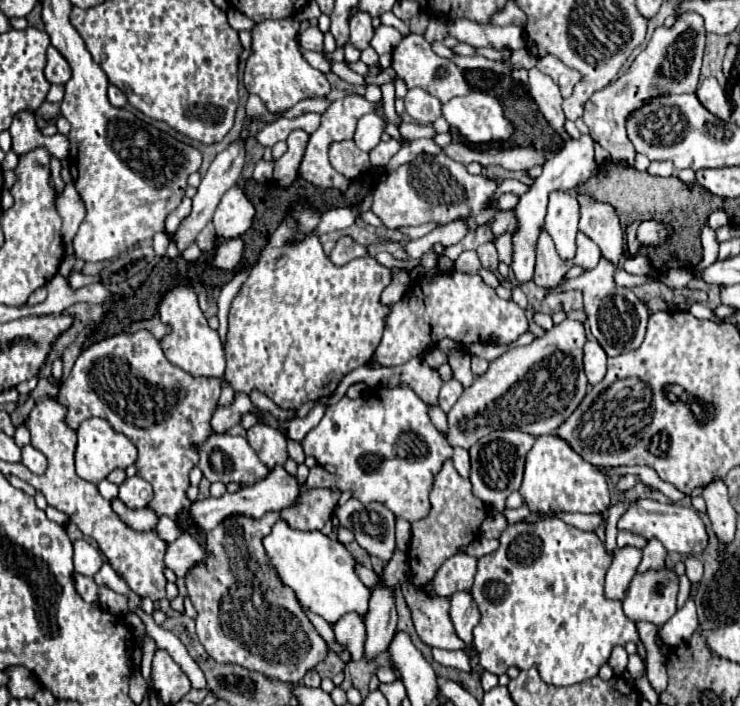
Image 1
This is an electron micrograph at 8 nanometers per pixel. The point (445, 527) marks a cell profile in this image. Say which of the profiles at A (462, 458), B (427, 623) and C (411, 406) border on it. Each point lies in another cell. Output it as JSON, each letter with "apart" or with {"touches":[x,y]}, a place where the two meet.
{"A":{"touches":[457,470]},"B":{"touches":[419,587]},"C":{"touches":[430,493]}}

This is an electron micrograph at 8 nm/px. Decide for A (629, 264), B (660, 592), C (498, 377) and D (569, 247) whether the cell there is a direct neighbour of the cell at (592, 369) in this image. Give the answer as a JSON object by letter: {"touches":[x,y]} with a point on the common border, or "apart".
{"A":"apart","B":"apart","C":{"touches":[582,364]},"D":"apart"}

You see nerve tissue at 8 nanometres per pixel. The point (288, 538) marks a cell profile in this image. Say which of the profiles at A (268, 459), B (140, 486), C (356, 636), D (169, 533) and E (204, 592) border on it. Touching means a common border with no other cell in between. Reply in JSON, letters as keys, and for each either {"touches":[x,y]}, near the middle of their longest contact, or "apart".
{"A":"apart","B":"apart","C":{"touches":[347,614]},"D":"apart","E":{"touches":[272,564]}}

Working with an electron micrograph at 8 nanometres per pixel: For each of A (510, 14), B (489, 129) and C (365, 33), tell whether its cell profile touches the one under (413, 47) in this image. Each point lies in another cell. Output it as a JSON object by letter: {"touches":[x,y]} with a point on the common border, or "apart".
{"A":"apart","B":{"touches":[457,96]},"C":"apart"}

